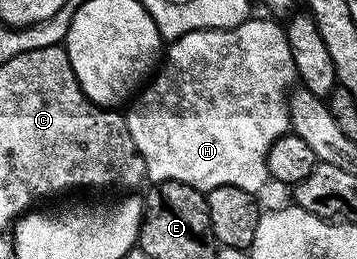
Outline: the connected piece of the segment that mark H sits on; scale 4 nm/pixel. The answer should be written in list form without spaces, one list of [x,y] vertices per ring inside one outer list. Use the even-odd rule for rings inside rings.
[[[274,19],[254,20],[242,21],[235,29],[194,29],[191,33],[185,33],[182,37],[169,42],[164,53],[164,60],[157,72],[153,74],[152,82],[154,81],[154,85],[147,84],[133,98],[129,108],[125,110],[124,116],[128,123],[128,131],[132,135],[132,143],[136,143],[140,155],[144,155],[146,175],[151,182],[179,181],[188,187],[203,191],[231,185],[255,195],[261,194],[261,189],[265,187],[266,181],[268,182],[270,177],[270,172],[266,166],[268,151],[272,147],[272,143],[276,143],[276,139],[280,139],[284,134],[291,132],[288,88],[286,89],[286,85],[291,84],[290,86],[293,86],[295,84],[298,72],[292,63],[292,51],[288,47],[285,28]]]

